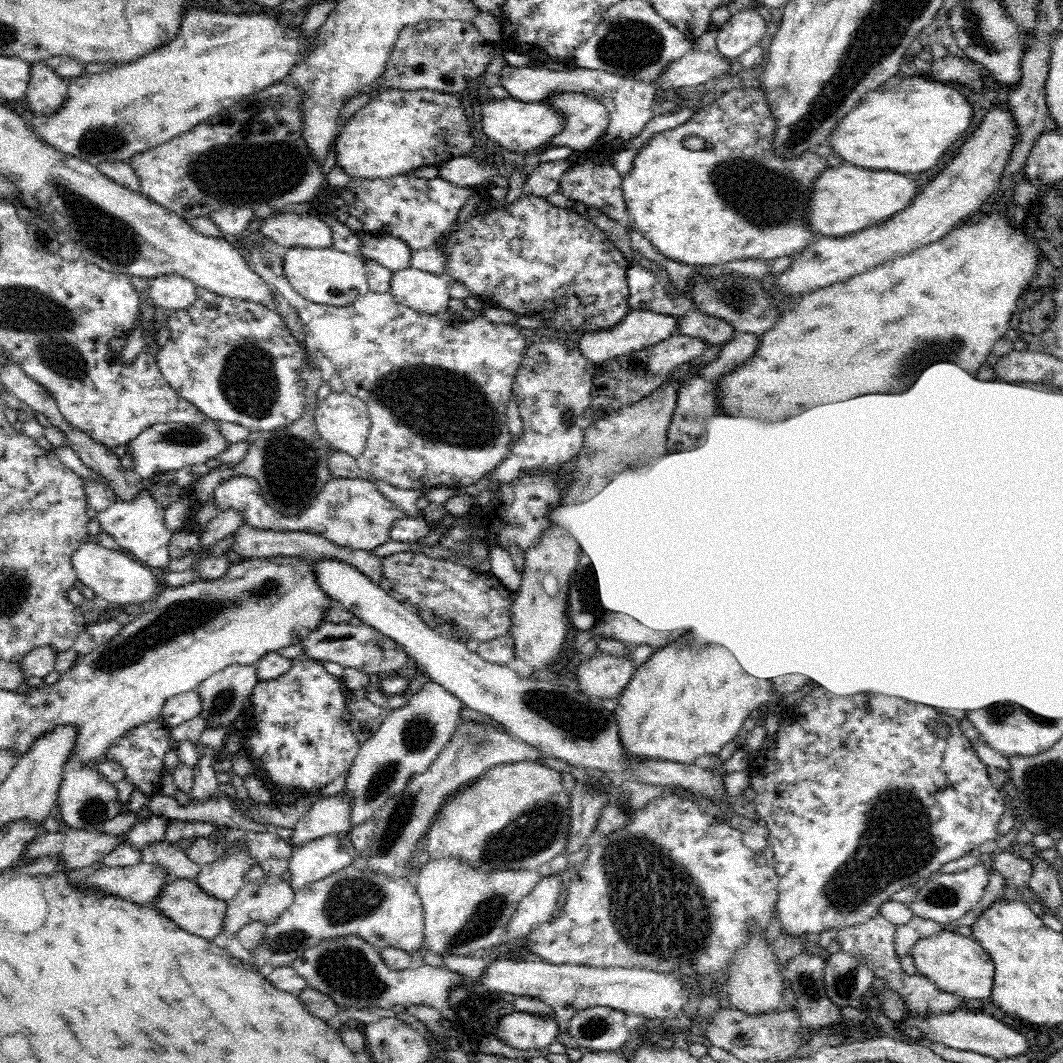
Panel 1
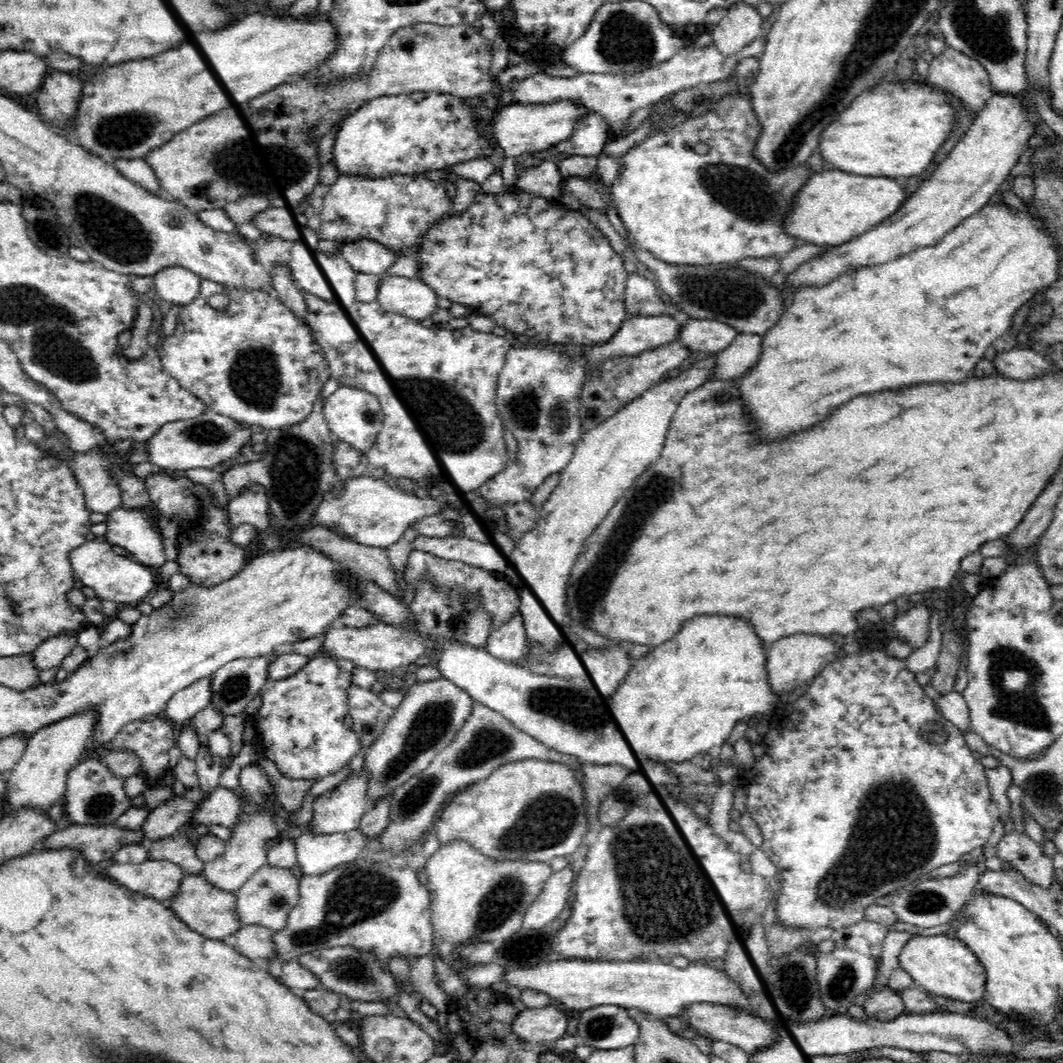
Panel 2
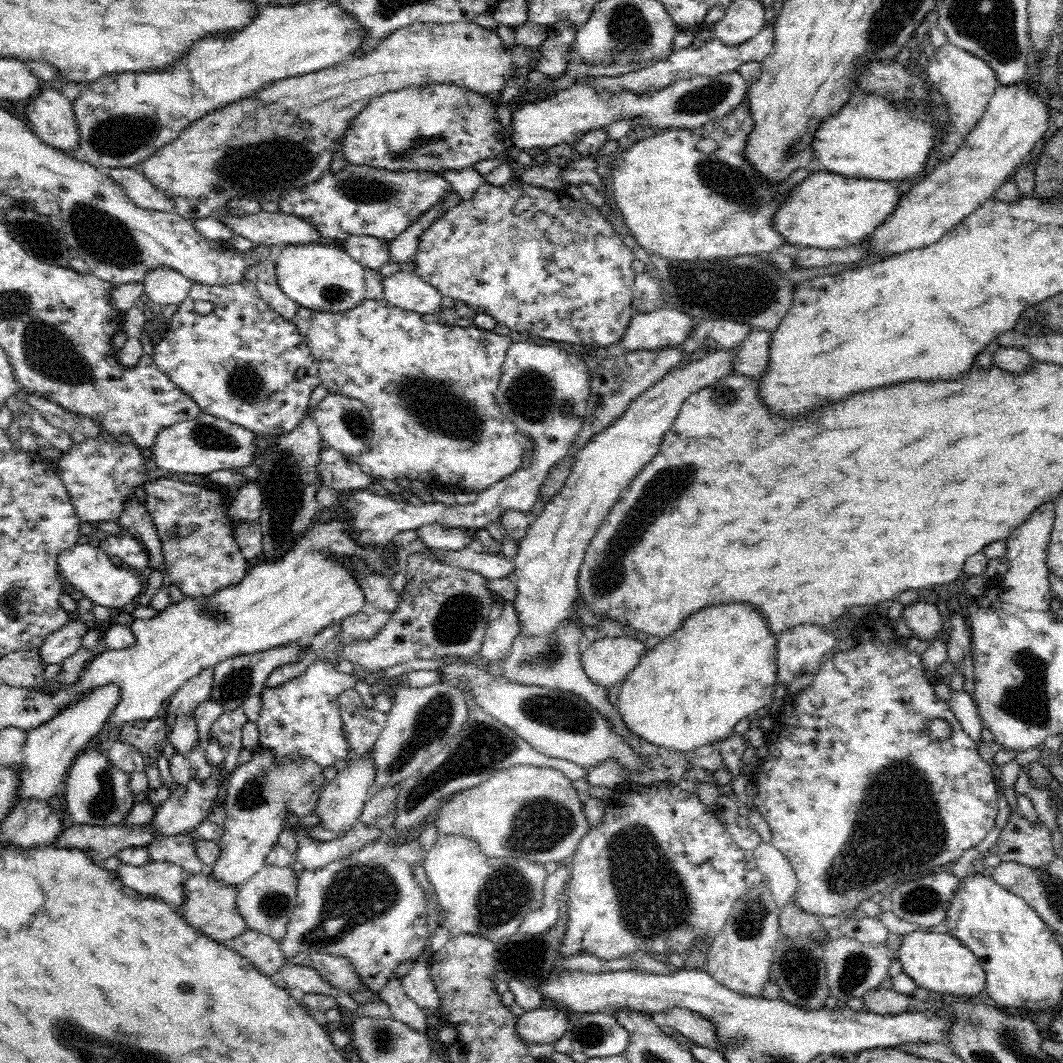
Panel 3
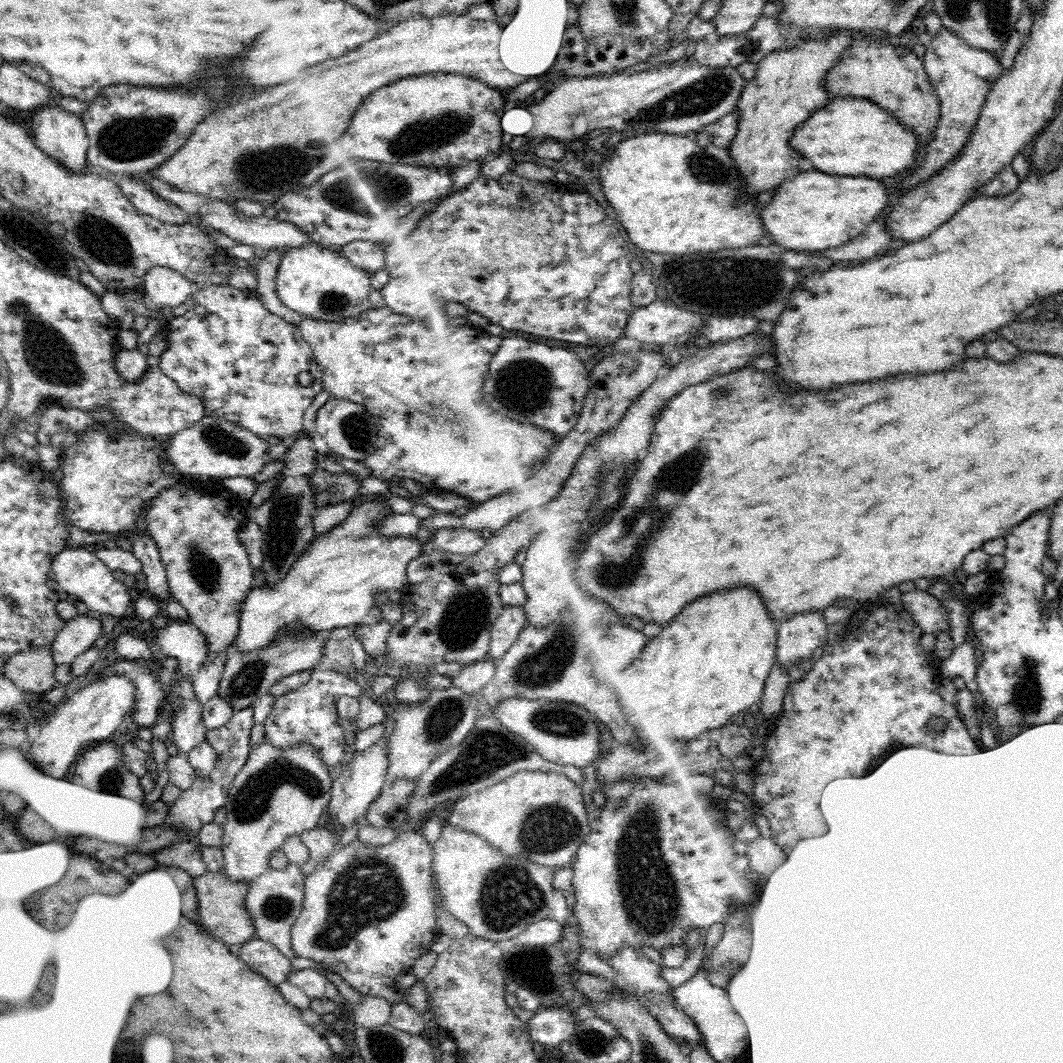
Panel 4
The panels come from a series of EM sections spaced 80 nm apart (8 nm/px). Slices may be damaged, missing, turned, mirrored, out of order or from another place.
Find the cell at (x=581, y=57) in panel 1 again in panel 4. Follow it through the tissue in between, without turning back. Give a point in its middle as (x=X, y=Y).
(x=625, y=9)

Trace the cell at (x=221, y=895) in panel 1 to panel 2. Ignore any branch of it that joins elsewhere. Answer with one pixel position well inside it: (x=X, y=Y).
(x=246, y=852)

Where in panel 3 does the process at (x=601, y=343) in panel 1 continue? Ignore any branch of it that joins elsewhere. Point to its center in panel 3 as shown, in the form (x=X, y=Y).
(x=666, y=328)

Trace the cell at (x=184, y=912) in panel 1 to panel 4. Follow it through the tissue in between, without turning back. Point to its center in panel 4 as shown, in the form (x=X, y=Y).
(x=222, y=912)

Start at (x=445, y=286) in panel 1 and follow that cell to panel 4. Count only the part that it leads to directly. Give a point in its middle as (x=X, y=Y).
(x=405, y=295)

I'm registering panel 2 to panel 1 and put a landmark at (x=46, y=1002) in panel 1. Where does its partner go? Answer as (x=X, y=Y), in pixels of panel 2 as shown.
(x=48, y=1001)

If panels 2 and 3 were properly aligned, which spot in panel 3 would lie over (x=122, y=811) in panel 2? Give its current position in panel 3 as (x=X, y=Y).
(x=119, y=813)

